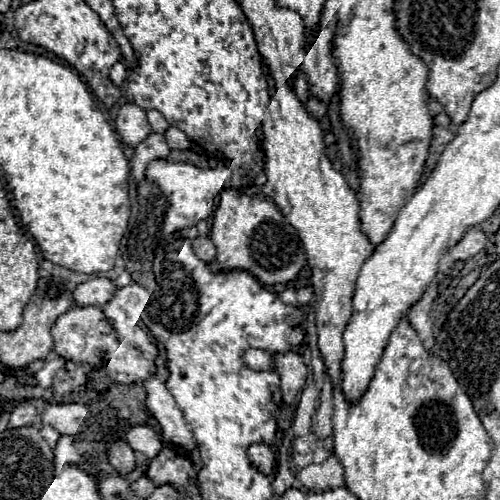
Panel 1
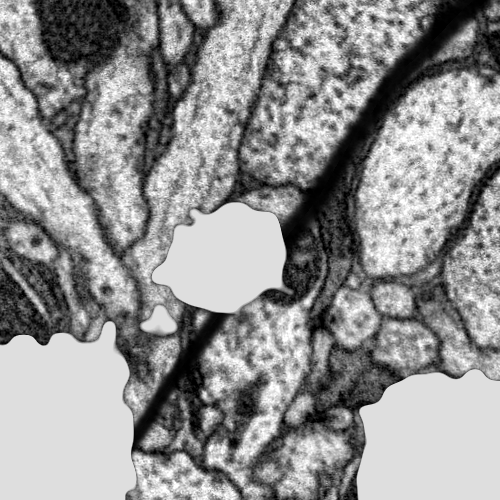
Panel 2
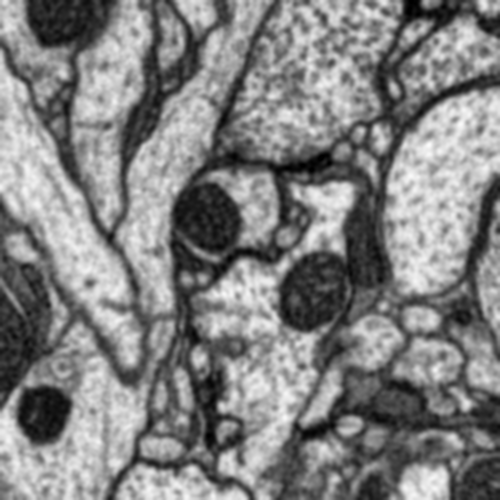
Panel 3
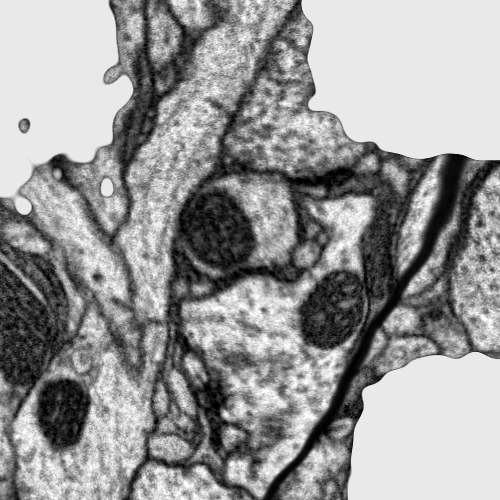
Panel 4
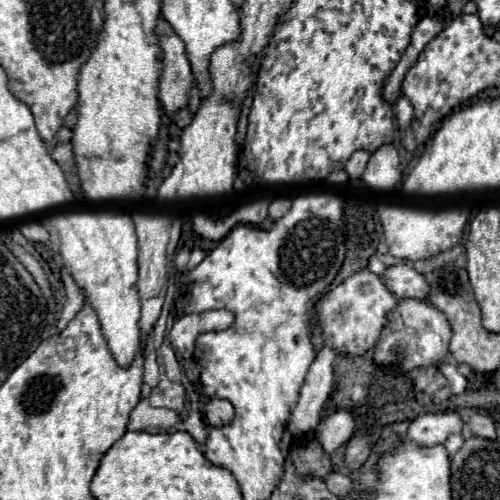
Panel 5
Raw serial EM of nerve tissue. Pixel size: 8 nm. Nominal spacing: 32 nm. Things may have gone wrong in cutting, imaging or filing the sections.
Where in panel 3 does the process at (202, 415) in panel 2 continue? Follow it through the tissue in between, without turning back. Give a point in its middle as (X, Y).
(226, 431)

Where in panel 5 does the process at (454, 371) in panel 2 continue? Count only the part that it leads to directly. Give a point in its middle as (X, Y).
(451, 292)

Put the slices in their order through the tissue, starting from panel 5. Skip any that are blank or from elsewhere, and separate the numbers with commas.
5, 1, 3, 4, 2

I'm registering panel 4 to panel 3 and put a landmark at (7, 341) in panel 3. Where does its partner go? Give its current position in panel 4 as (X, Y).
(30, 328)

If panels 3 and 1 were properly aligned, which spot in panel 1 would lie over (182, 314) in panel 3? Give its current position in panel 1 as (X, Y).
(313, 326)

